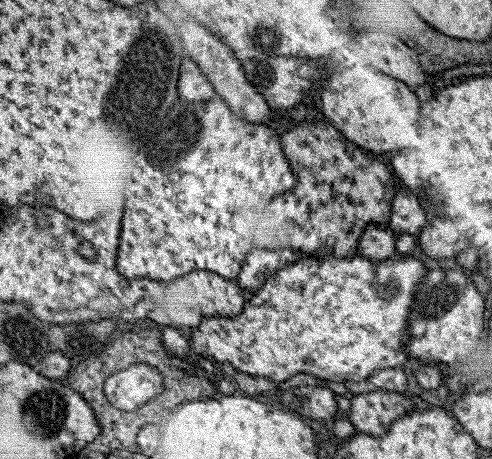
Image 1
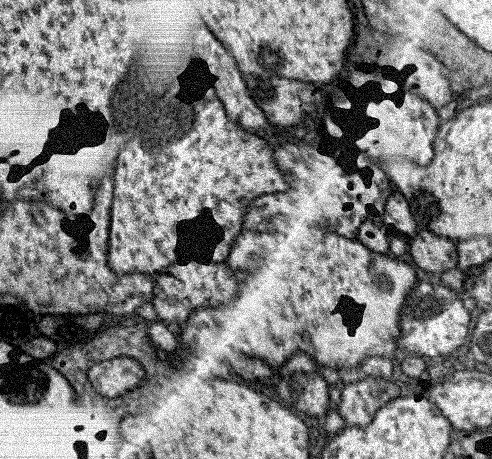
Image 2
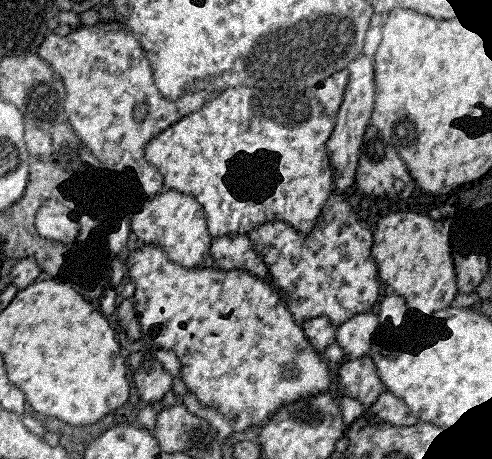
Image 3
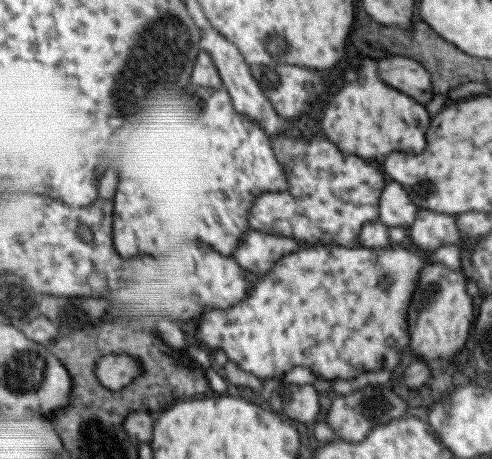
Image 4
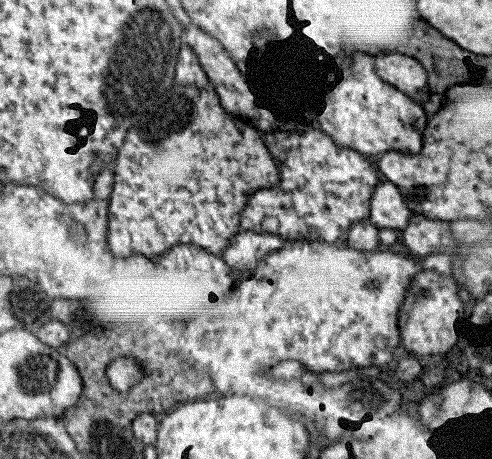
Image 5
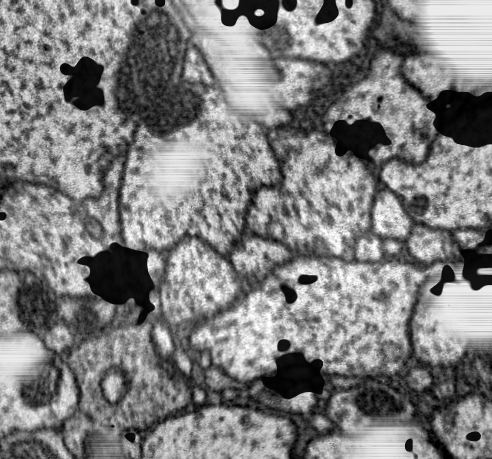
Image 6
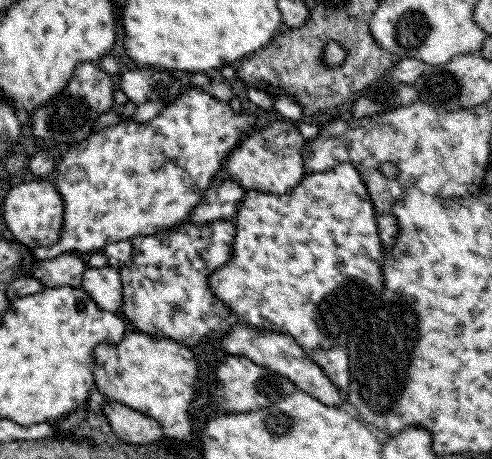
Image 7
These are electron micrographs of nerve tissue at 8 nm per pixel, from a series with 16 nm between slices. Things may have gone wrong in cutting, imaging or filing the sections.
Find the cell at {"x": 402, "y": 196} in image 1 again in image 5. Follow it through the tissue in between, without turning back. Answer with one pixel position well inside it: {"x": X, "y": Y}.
{"x": 388, "y": 209}

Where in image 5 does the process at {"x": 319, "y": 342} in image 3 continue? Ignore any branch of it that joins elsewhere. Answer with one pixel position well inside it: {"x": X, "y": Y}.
{"x": 365, "y": 236}

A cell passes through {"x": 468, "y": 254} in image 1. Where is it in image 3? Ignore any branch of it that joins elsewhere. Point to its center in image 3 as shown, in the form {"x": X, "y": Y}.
{"x": 352, "y": 410}

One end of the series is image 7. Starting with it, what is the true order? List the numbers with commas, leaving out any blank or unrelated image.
7, 6, 5, 4, 3, 2, 1

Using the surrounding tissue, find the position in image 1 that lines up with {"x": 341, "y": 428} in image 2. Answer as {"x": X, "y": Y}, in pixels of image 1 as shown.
{"x": 352, "y": 434}

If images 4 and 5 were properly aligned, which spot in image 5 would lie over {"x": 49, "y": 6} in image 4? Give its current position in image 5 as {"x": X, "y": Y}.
{"x": 41, "y": 6}

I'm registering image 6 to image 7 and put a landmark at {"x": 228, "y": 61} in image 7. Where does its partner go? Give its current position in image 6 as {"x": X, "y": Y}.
{"x": 195, "y": 411}

